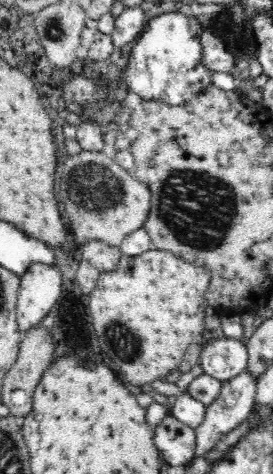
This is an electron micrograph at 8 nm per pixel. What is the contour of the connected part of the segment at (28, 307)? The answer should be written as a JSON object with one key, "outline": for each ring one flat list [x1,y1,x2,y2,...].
{"outline":[[56,263,31,264,21,276,16,298,16,321,20,333,24,334,40,323,64,291,62,272]]}

